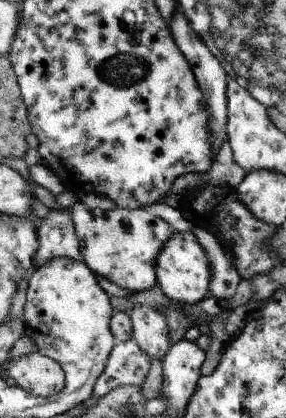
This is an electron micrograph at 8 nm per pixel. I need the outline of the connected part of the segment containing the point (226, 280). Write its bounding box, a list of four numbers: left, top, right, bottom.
[190,225,241,301]

